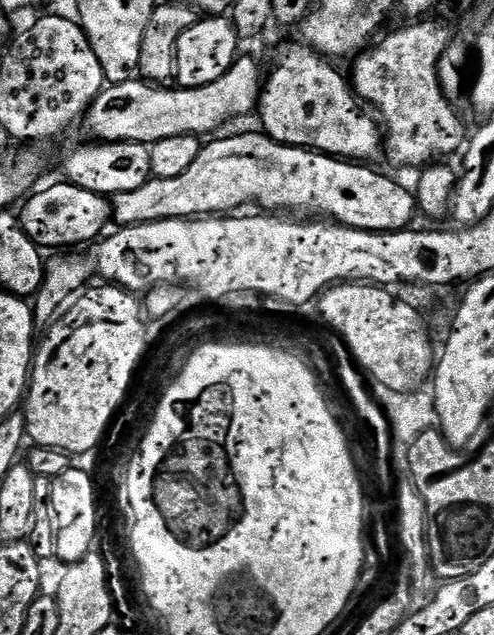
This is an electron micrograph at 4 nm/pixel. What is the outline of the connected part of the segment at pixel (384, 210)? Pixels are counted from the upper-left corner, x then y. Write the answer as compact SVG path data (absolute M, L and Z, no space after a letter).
M261 131L242 132L239 136L222 136L219 140L211 139L209 142L203 143L200 154L196 154L196 162L192 162L192 166L188 166L188 170L184 170L184 174L176 174L176 178L160 178L154 176L148 182L144 182L144 186L140 186L140 190L128 190L121 192L112 197L112 220L115 225L125 226L127 224L147 224L148 222L156 222L157 220L184 220L187 218L201 218L204 216L212 216L215 214L230 214L241 204L259 204L262 210L282 210L278 208L303 208L306 212L323 212L323 217L333 218L337 223L345 224L347 228L359 228L365 232L400 232L411 227L410 219L413 218L414 212L416 216L416 196L413 191L410 192L402 184L397 184L390 176L381 176L378 172L373 172L373 167L367 166L362 162L351 162L341 159L337 156L328 156L324 152L313 152L311 148L293 148L287 144L276 142L271 136L263 134Z

